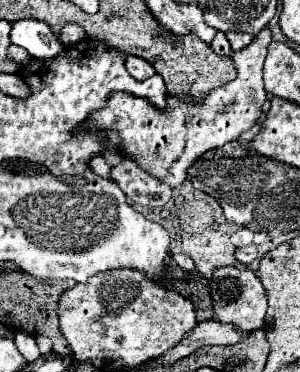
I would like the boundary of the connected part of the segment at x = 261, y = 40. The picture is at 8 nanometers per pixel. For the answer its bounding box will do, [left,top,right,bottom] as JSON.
[92,28,270,188]

